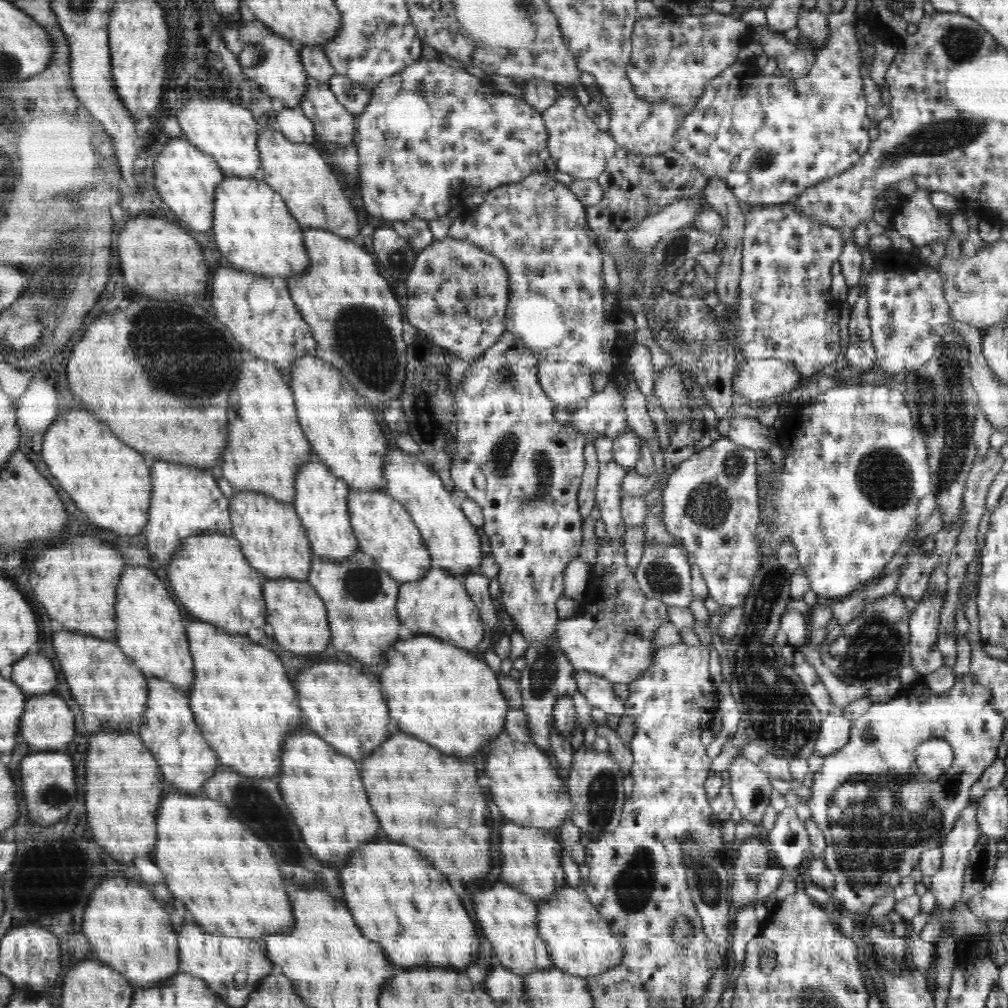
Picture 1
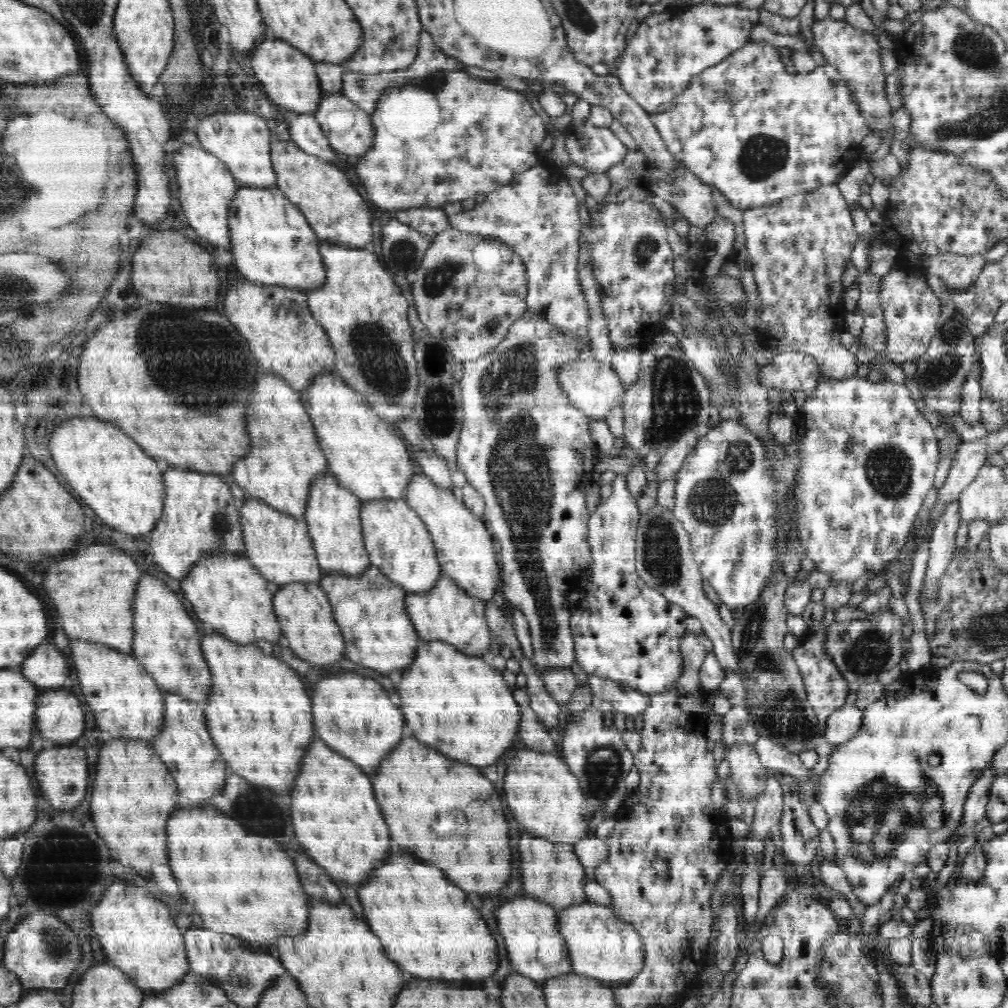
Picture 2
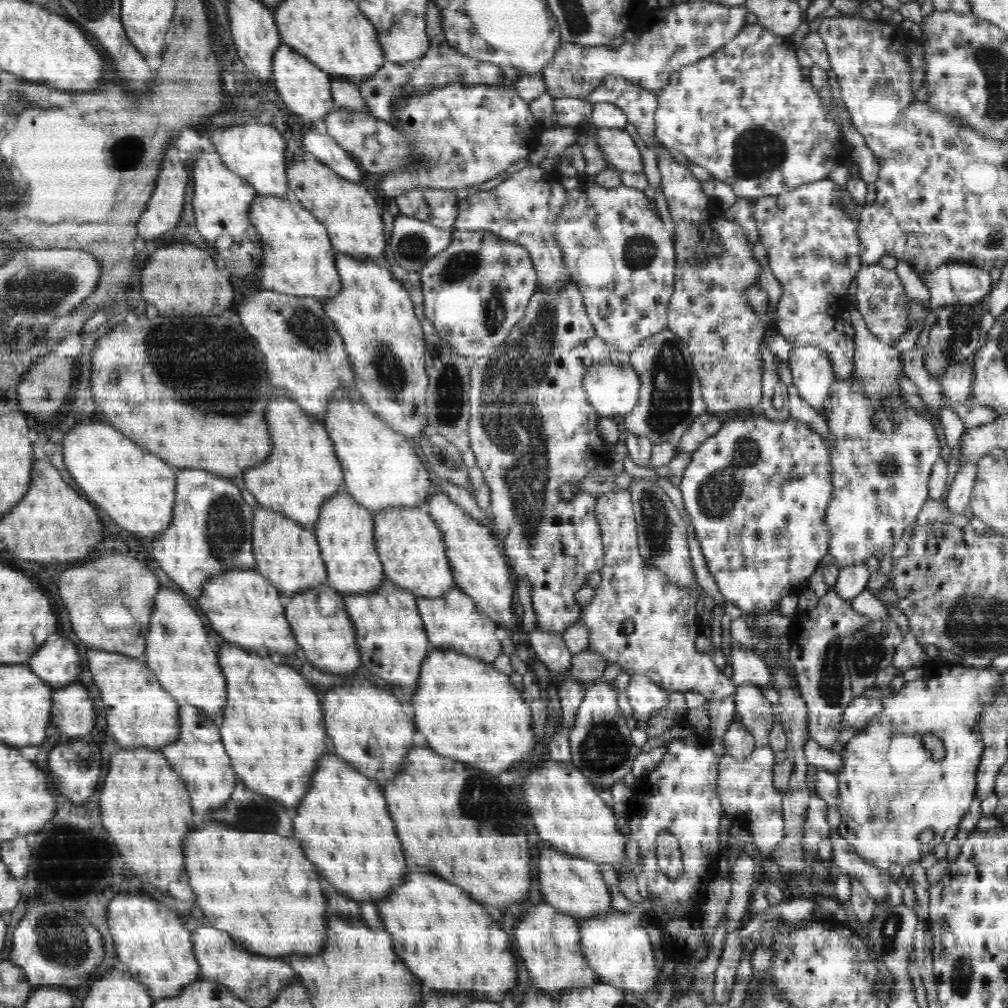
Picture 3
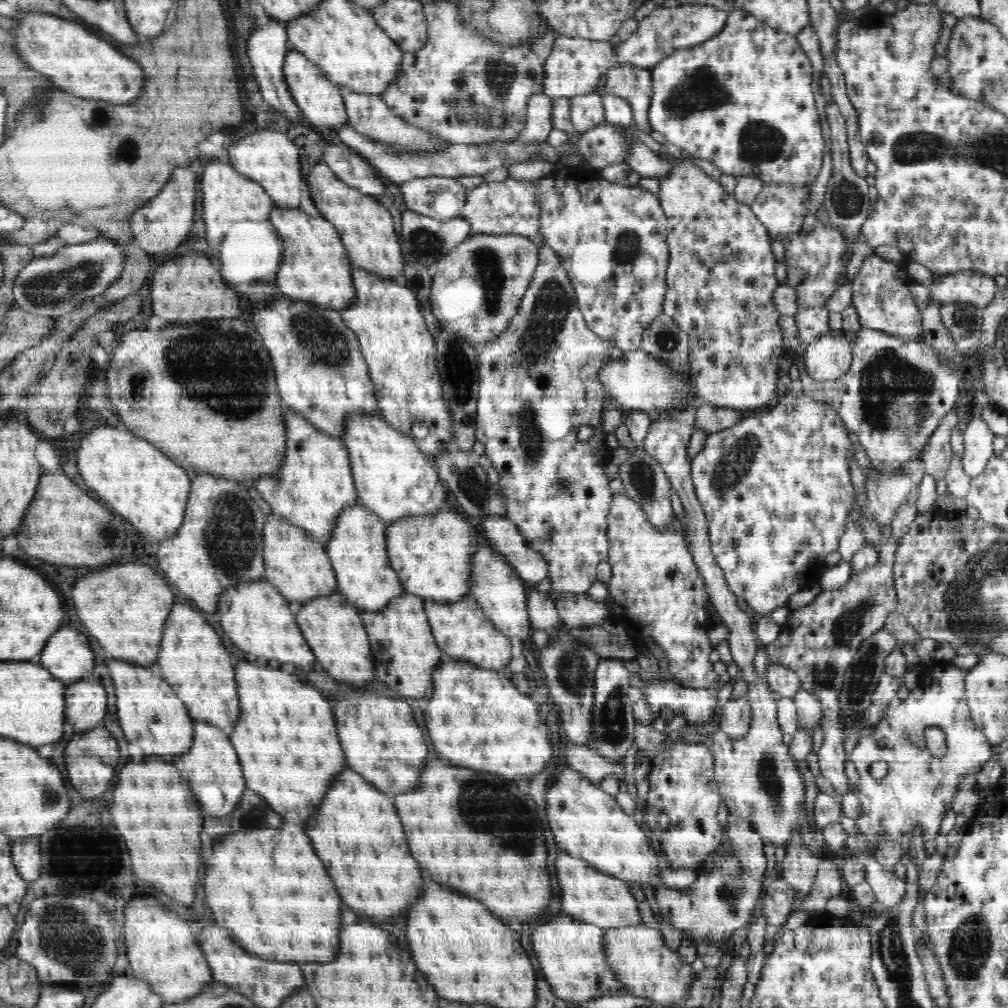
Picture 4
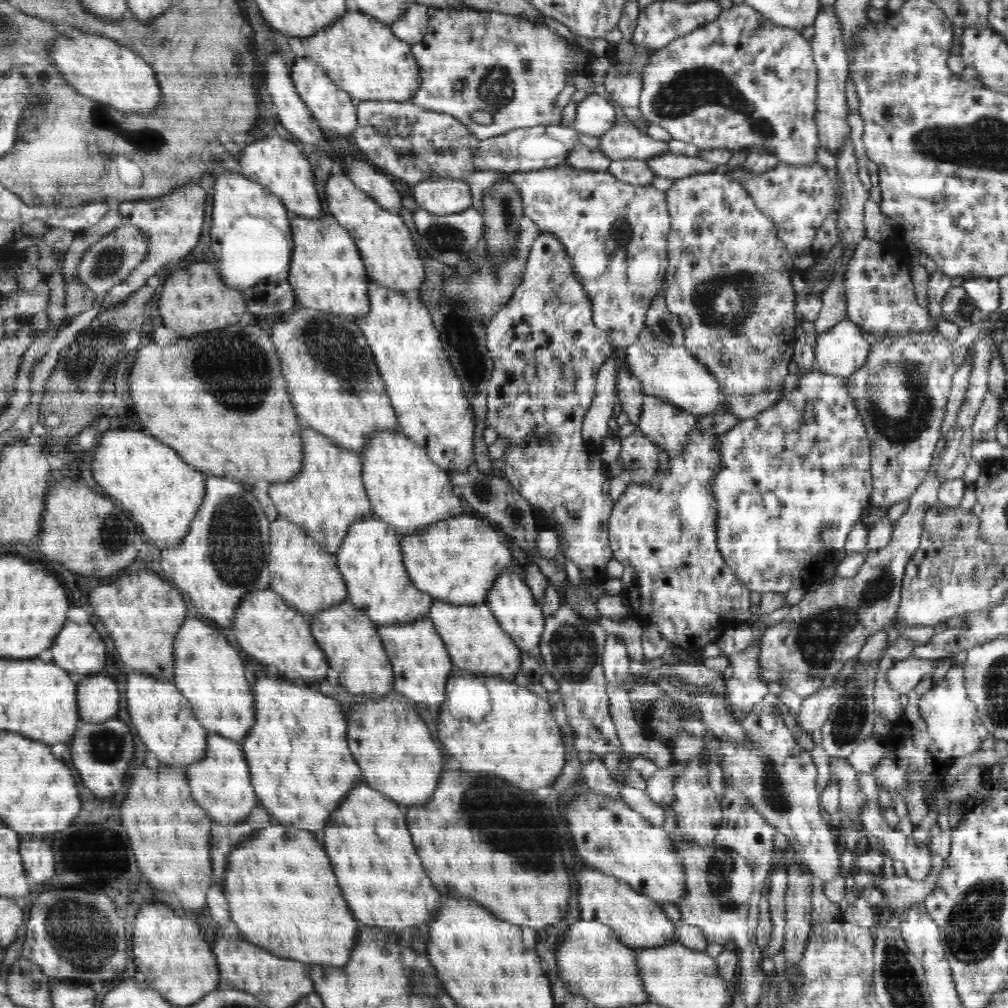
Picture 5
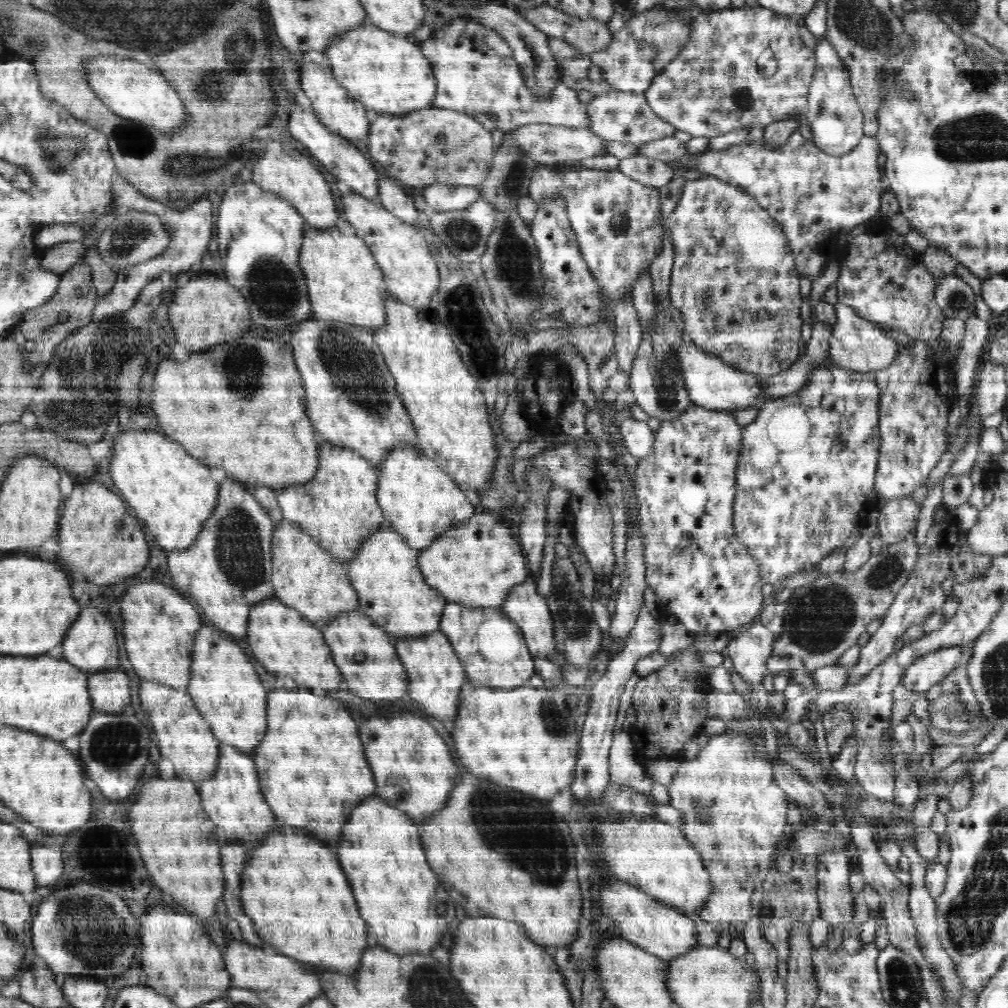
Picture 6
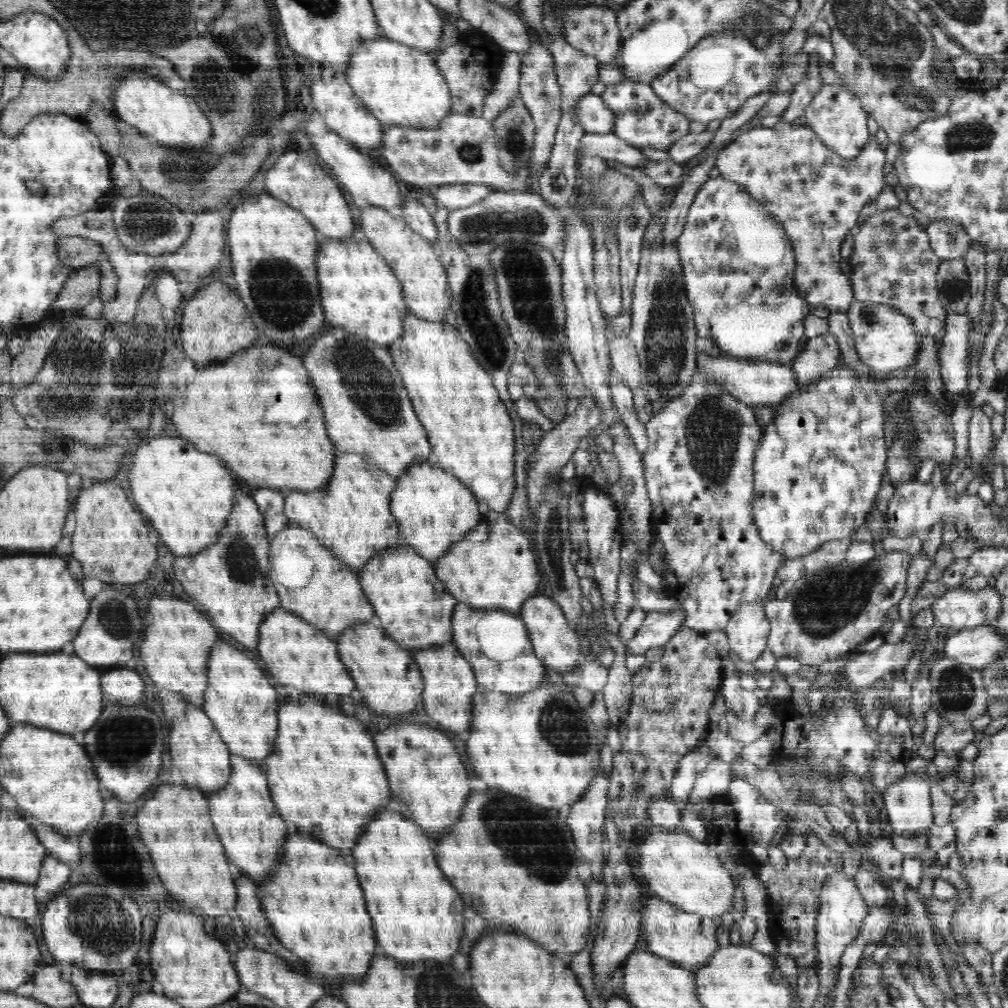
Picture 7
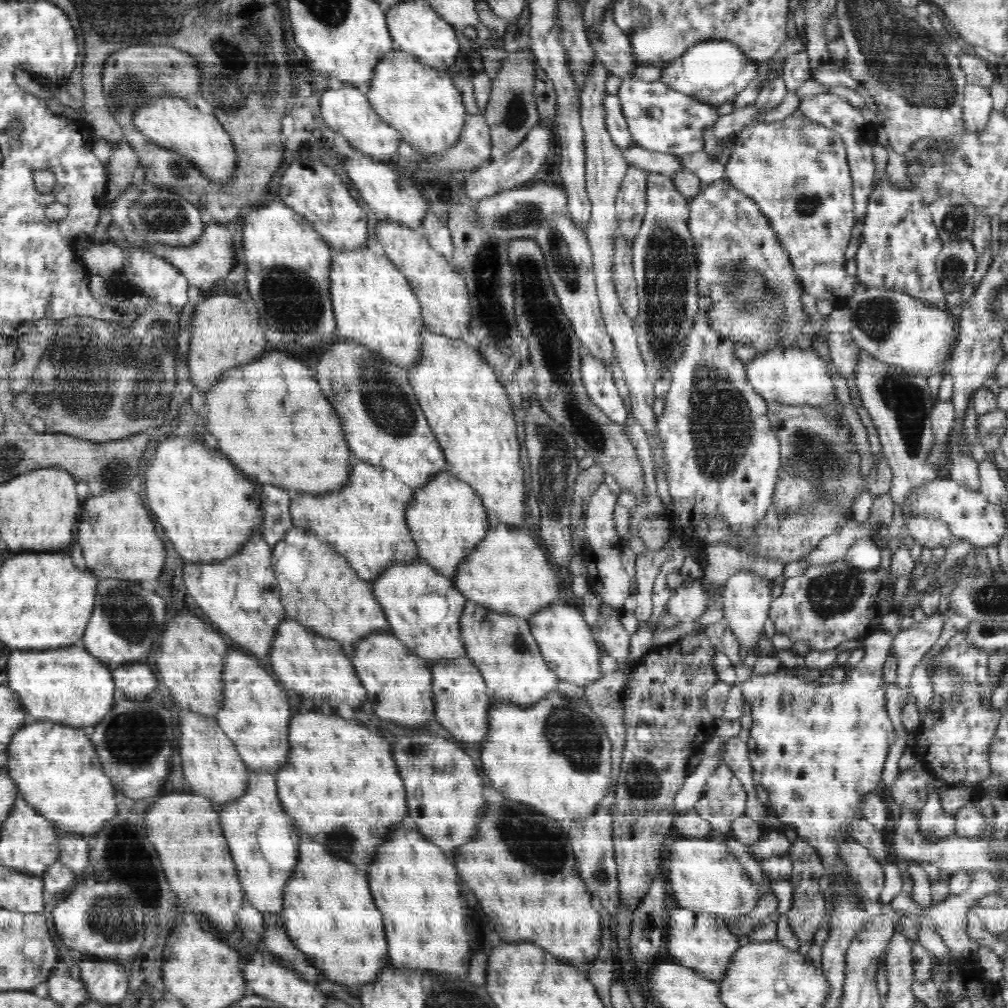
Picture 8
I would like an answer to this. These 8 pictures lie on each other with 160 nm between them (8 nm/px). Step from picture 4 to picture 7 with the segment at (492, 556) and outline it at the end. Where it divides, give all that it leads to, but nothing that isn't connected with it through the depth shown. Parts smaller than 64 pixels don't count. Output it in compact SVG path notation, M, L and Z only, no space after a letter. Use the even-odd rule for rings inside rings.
M547 593L531 596L528 601L524 602L522 610L517 614L525 622L531 646L537 657L545 663L546 668L562 674L586 661L582 647L587 640L578 635L578 631L570 625L570 619L566 617L564 610L561 610L558 602L554 602Z

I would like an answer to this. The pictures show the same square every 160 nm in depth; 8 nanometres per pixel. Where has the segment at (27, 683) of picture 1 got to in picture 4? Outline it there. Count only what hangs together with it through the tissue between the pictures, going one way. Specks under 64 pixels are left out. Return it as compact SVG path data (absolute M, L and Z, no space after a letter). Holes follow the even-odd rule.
M72 628L58 630L42 650L40 662L66 684L88 677L94 668L94 653L88 635Z

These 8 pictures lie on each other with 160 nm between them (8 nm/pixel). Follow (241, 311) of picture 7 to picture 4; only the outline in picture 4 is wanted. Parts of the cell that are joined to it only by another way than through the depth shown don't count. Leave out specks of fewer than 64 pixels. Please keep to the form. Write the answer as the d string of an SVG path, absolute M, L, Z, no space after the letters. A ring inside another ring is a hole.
M188 252L178 260L170 260L162 264L150 277L149 297L152 298L154 314L168 324L188 324L204 318L234 318L240 316L240 298L234 290L230 290L220 278L220 270L208 262L206 256L198 252Z

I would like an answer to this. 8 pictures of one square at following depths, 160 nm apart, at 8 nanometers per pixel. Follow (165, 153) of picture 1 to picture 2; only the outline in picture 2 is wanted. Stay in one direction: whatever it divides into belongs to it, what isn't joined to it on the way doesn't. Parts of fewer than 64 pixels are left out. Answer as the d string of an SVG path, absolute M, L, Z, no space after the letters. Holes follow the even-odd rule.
M183 146L174 155L173 164L178 184L178 200L188 224L199 234L201 240L206 238L216 246L222 246L227 251L232 250L228 212L240 188L234 175L227 169L225 163L217 156L206 152L201 146Z

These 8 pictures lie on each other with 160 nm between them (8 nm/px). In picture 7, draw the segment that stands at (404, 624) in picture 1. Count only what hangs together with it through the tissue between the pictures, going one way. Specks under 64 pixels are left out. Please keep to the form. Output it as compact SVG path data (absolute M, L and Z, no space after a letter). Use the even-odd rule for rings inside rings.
M459 602L453 610L452 625L452 644L473 667L478 688L518 696L542 687L540 681L548 668L535 654L525 622L518 614L476 609Z

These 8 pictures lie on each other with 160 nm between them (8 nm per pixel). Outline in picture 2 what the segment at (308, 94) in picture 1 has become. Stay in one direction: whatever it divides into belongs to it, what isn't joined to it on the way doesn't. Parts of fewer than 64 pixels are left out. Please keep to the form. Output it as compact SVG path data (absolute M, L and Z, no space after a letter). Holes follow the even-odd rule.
M324 93L324 98L318 106L318 110L313 113L316 120L319 122L324 136L329 140L330 146L338 153L362 157L368 154L368 150L373 148L374 129L372 115L362 110L356 102L352 102L344 95L336 96Z

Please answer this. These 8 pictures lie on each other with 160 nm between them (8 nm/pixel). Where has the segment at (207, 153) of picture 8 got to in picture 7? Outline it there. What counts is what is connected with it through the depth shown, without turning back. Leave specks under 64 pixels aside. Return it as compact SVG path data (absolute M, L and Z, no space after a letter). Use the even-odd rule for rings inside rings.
M144 74L127 75L124 82L116 88L113 96L113 114L134 126L143 135L151 137L158 144L189 146L189 148L208 148L212 140L213 127L200 107L192 102L184 92L173 90L166 82Z

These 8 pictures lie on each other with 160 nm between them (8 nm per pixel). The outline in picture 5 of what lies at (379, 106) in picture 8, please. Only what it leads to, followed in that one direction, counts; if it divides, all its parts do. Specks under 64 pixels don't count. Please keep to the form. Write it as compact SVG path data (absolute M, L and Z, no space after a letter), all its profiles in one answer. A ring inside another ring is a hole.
M348 10L332 25L301 38L301 43L305 56L314 59L355 102L410 102L421 88L420 63L414 58L413 46L398 38L388 24L364 13Z

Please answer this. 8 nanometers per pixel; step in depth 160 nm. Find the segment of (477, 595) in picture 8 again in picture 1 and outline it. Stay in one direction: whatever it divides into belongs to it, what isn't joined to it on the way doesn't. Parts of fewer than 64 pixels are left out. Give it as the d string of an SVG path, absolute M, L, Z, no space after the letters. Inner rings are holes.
M349 489L349 515L354 535L359 544L359 550L369 554L378 566L382 567L395 581L399 583L416 582L430 570L430 551L426 549L426 541L420 535L413 518L406 507L384 490L354 490Z

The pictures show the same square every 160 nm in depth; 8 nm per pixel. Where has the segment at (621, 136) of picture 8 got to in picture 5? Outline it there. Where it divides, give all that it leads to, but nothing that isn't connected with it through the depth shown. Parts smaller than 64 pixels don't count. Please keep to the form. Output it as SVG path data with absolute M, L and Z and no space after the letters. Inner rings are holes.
M427 7L427 13L429 18L428 30L426 31L425 37L421 40L419 47L414 46L412 48L414 58L420 63L421 88L416 92L416 96L410 102L426 110L451 114L456 117L456 120L460 120L464 126L467 126L469 133L477 136L480 141L497 137L510 132L510 130L522 127L558 125L562 121L565 109L559 110L559 108L555 108L554 99L564 90L564 86L568 83L568 78L572 74L572 70L578 66L579 50L573 46L573 43L570 43L570 41L557 33L552 32L545 25L536 23L536 21L530 21L496 11L476 11L475 9L458 9L458 7Z

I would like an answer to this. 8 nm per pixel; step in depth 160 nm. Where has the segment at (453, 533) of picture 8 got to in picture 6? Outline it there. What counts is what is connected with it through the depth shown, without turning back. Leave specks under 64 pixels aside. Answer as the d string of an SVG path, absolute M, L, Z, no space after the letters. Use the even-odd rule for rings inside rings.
M417 446L390 452L376 469L380 471L377 503L386 523L402 535L412 548L419 551L428 548L438 537L456 529L475 514L474 506L468 502L460 486L456 486L456 481Z

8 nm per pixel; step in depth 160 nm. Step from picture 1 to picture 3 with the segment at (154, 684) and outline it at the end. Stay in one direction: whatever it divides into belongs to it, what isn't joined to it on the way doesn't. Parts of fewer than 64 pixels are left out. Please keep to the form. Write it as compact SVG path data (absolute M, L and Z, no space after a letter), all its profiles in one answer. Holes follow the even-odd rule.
M192 705L180 706L181 738L174 745L160 750L174 772L185 782L193 806L193 822L196 826L204 822L208 812L222 808L233 796L238 776L222 743L218 721L210 718Z

